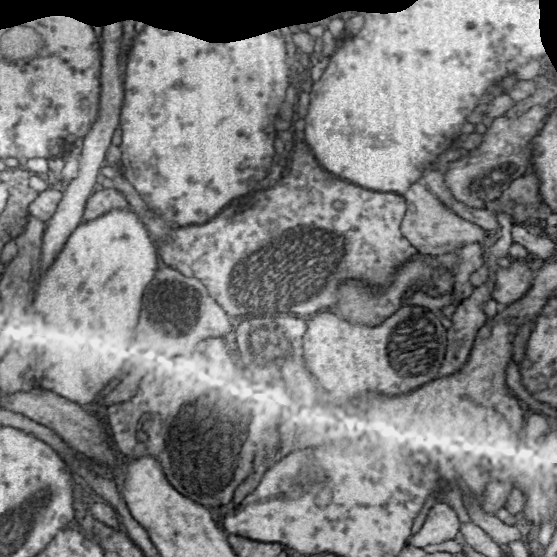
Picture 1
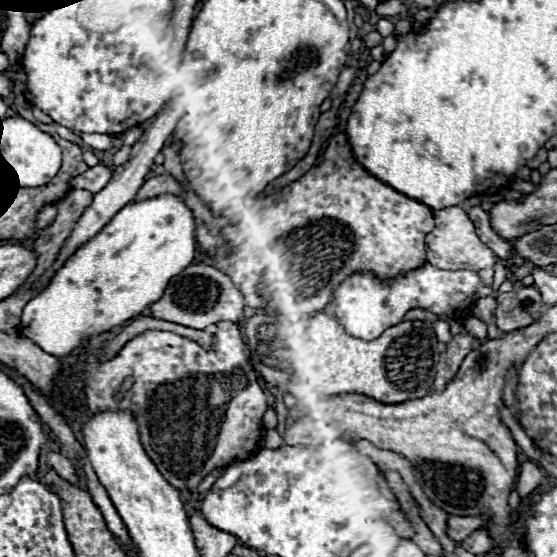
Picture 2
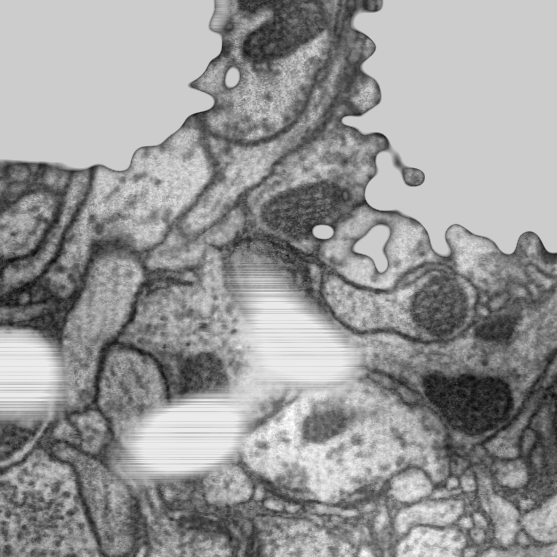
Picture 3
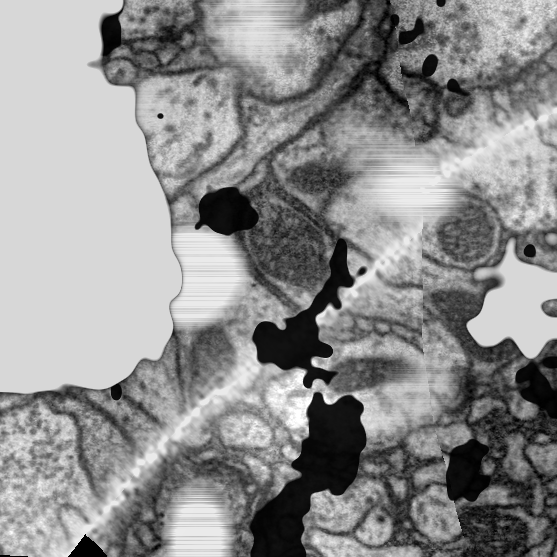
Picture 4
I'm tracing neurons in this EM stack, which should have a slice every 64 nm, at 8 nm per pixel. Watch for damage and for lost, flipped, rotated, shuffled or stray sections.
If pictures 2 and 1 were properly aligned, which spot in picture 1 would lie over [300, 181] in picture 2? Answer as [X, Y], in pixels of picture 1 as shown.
[270, 196]

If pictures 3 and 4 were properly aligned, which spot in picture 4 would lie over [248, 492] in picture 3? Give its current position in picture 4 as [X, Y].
[266, 439]

